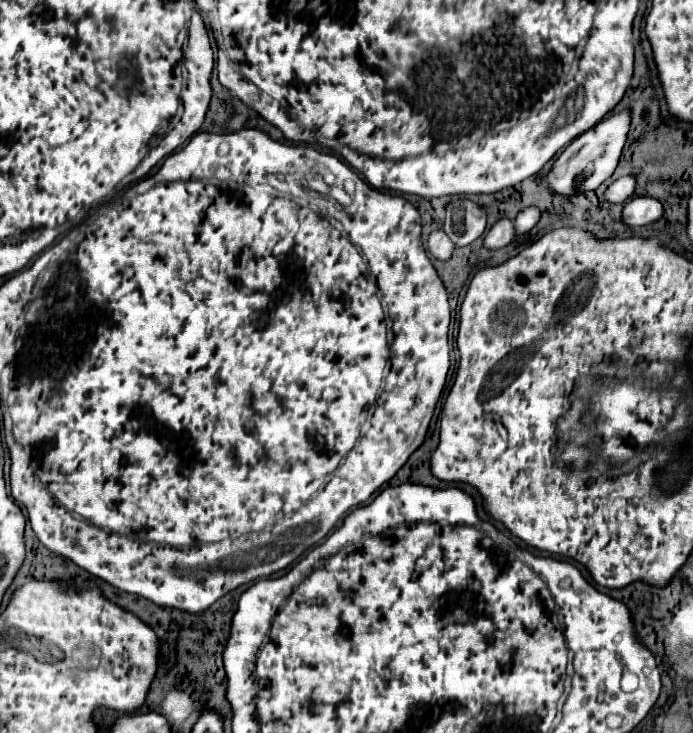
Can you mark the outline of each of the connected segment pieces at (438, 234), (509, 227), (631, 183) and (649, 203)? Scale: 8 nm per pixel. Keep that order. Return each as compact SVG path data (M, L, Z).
M442 229L430 233L430 237L428 237L428 251L430 251L436 259L440 259L440 261L450 259L452 249L454 249L454 243L448 239L448 235L446 235Z
M500 219L496 221L488 235L486 235L486 241L484 241L484 247L488 249L500 249L500 247L506 247L510 241L514 239L514 221L512 219Z
M624 175L620 179L616 179L608 189L606 189L606 201L608 203L624 203L626 199L632 197L636 187L636 177L634 175Z
M634 197L624 207L624 223L630 227L650 225L658 221L664 213L664 207L654 197Z

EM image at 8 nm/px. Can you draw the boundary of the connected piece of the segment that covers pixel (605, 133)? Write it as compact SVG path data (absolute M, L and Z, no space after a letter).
M622 109L620 113L602 119L598 125L594 125L592 129L582 133L578 139L574 139L564 149L564 153L556 159L548 175L552 191L558 195L576 195L586 189L596 189L600 183L604 183L618 165L628 129L630 129L630 109Z

